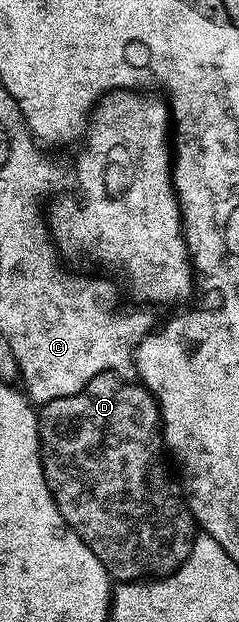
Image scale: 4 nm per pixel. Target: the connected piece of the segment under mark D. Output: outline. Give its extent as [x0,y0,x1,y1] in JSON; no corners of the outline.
[38,375,188,581]

